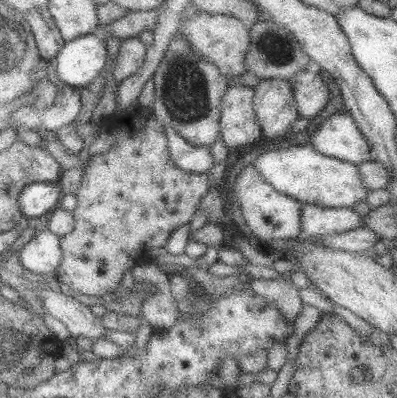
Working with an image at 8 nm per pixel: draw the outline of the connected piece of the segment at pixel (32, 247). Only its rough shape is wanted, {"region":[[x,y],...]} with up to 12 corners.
{"region":[[35,232],[19,250],[35,274],[55,274],[62,261],[59,237]]}

